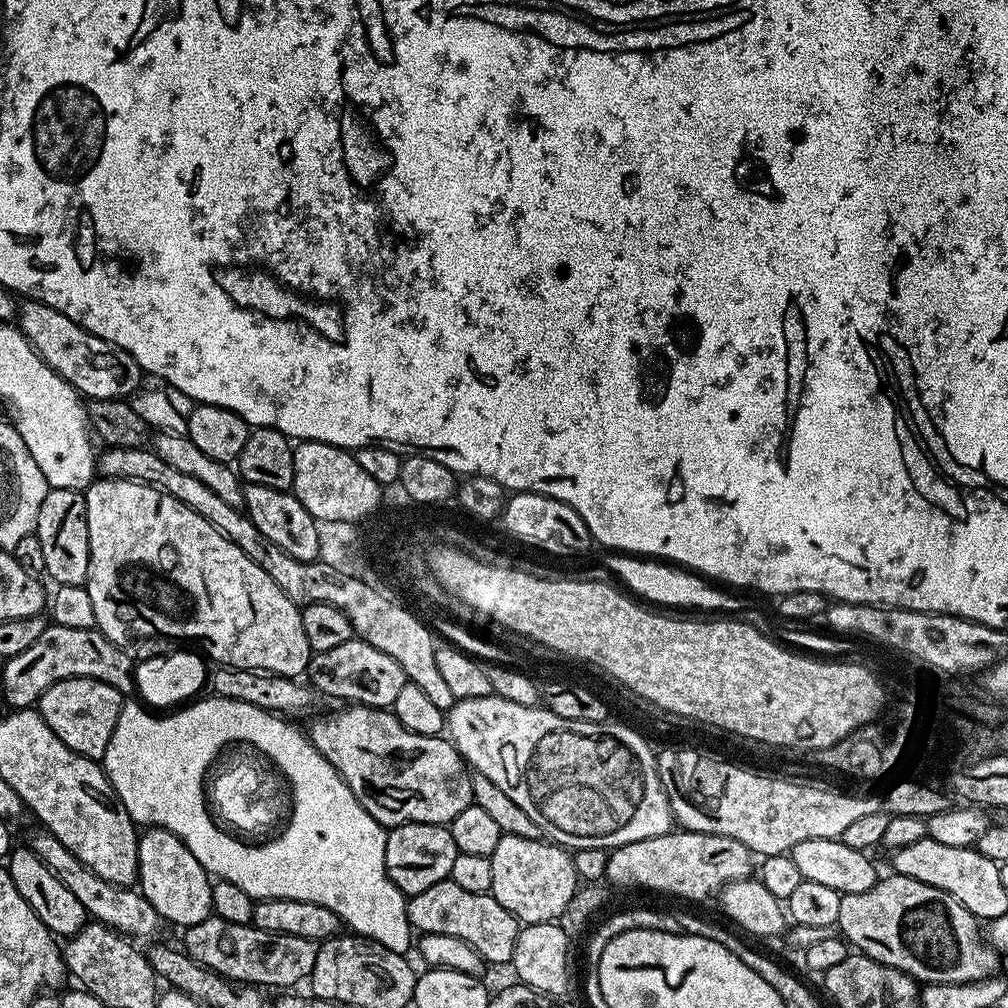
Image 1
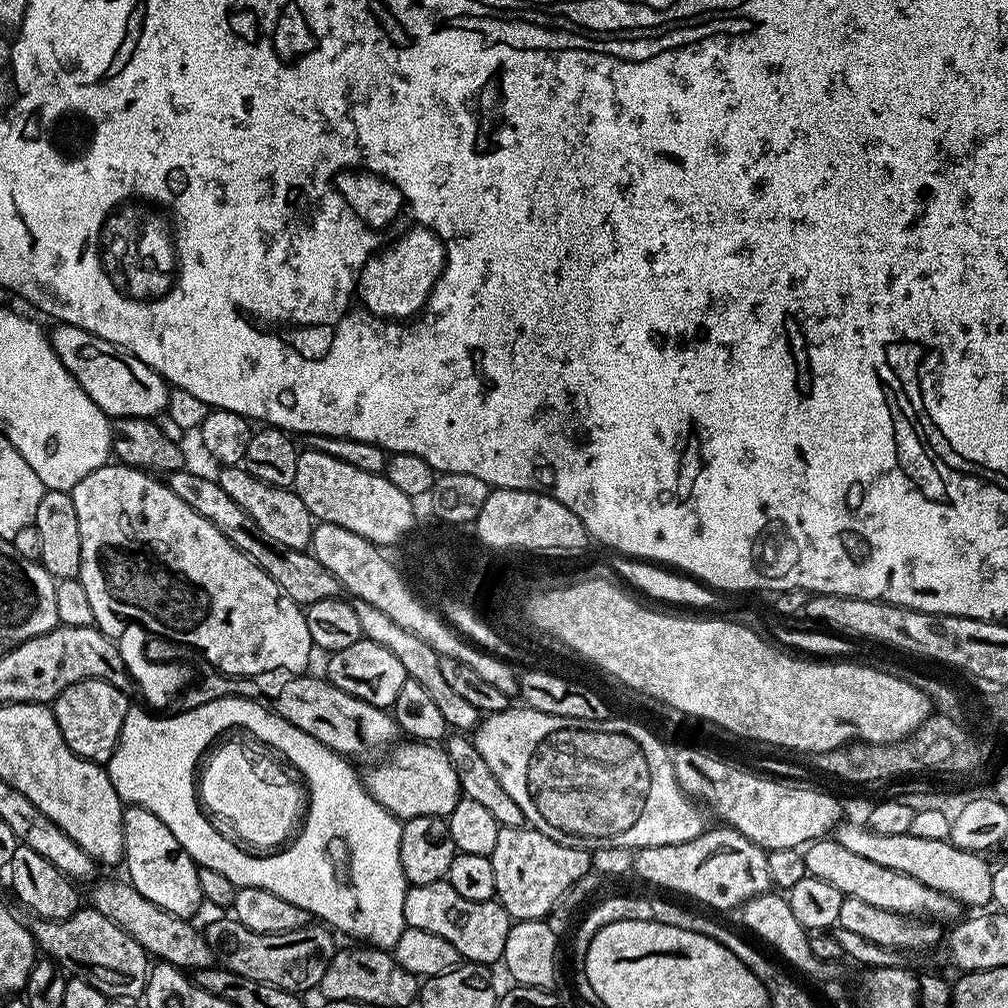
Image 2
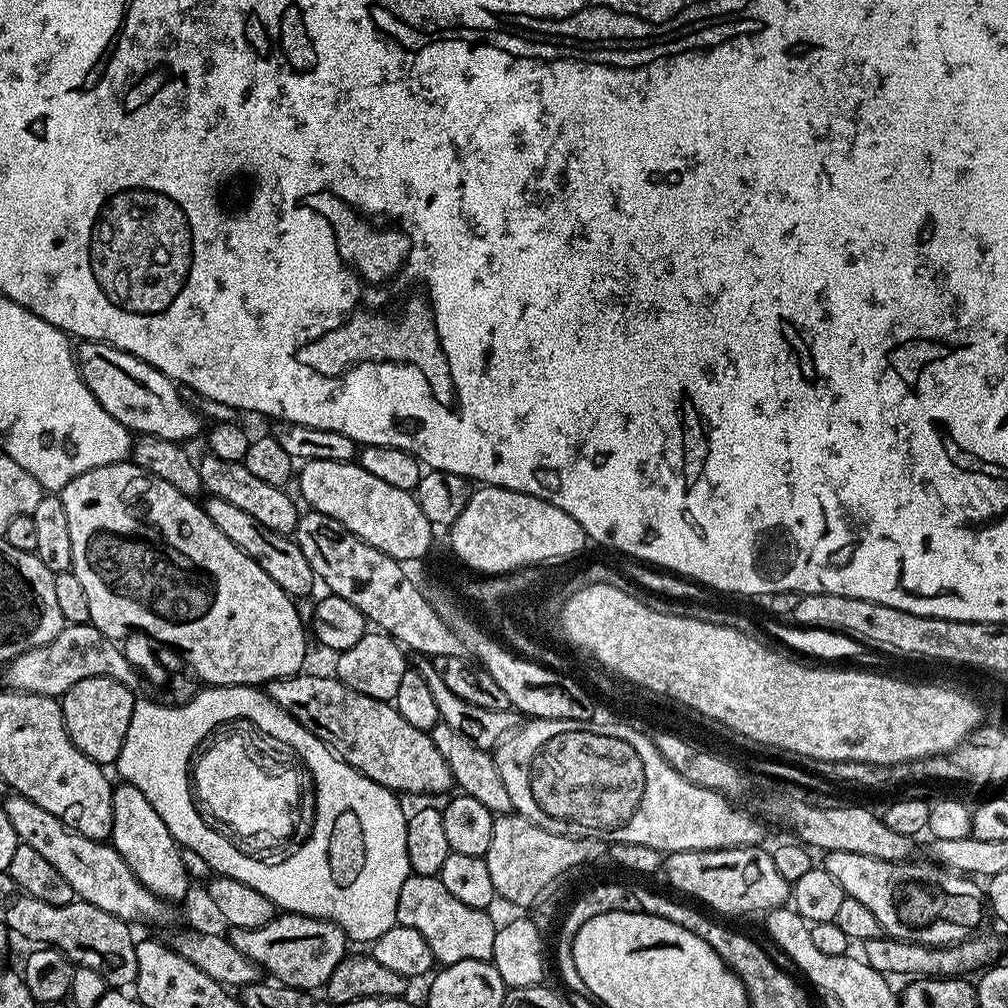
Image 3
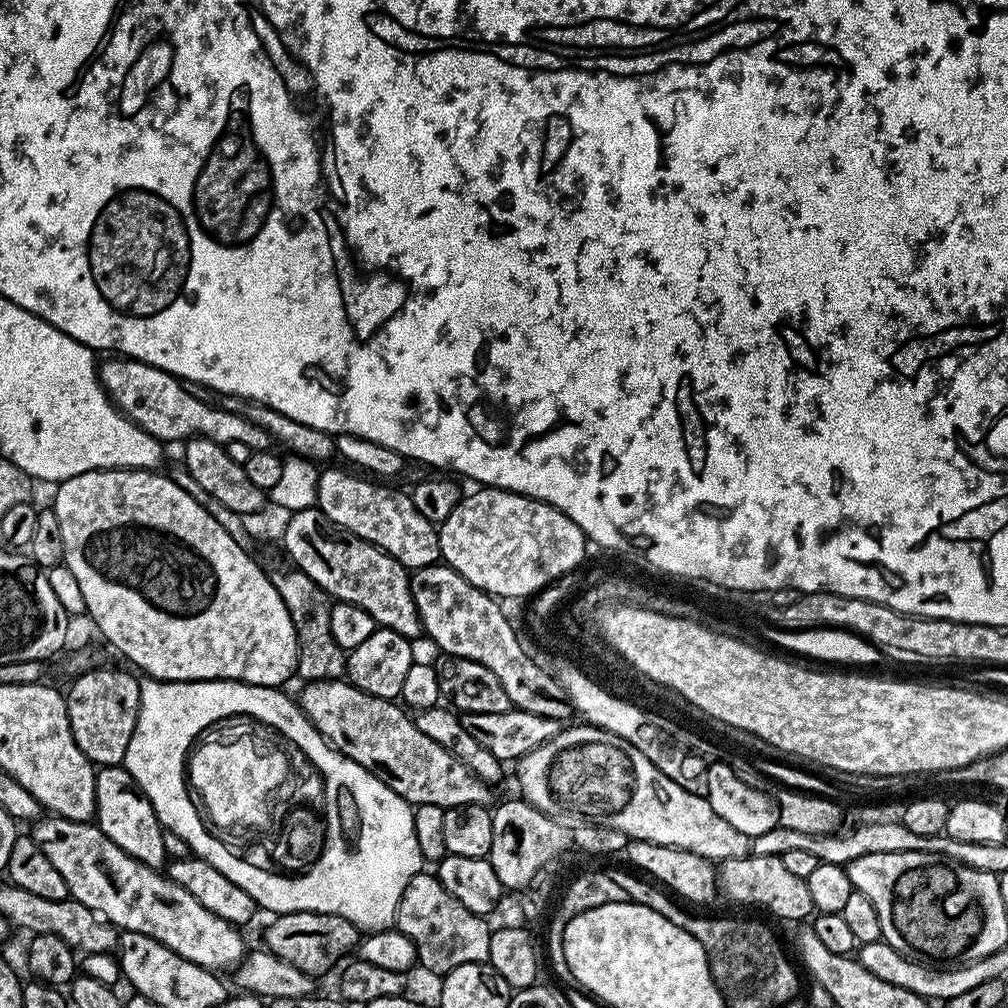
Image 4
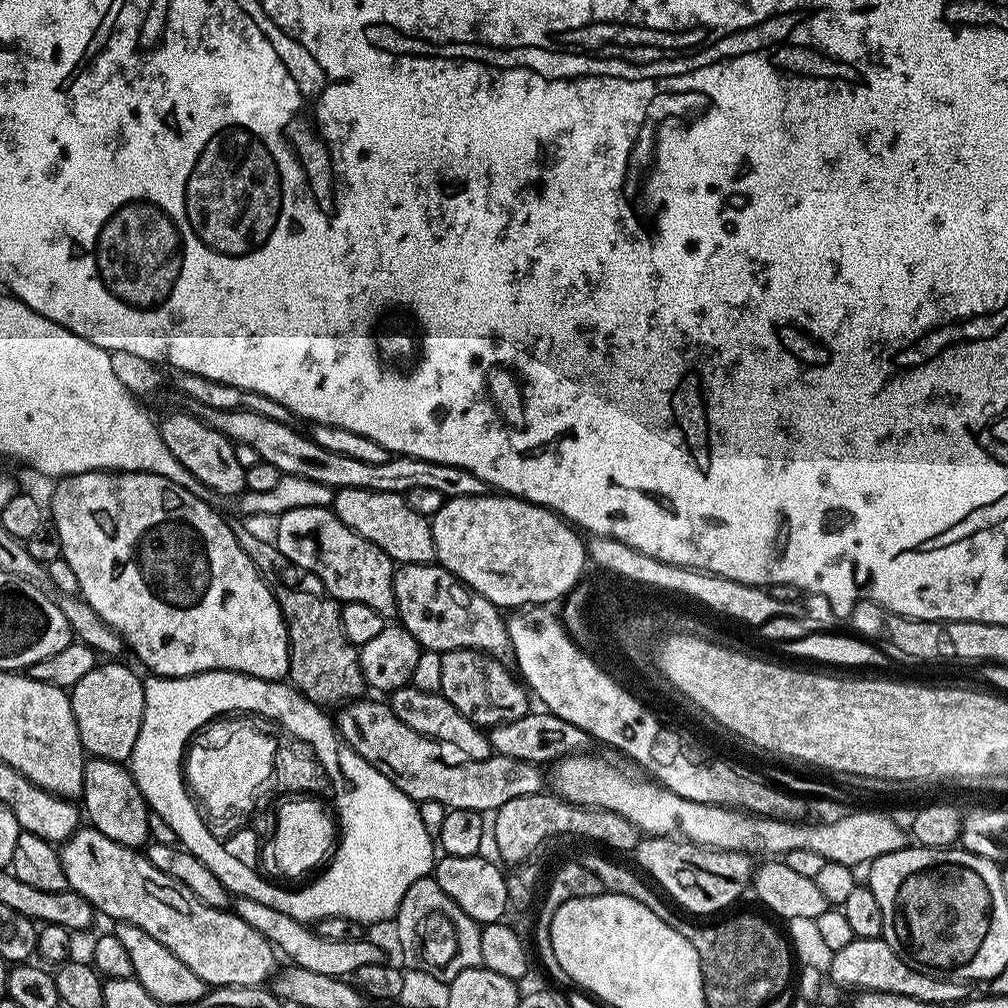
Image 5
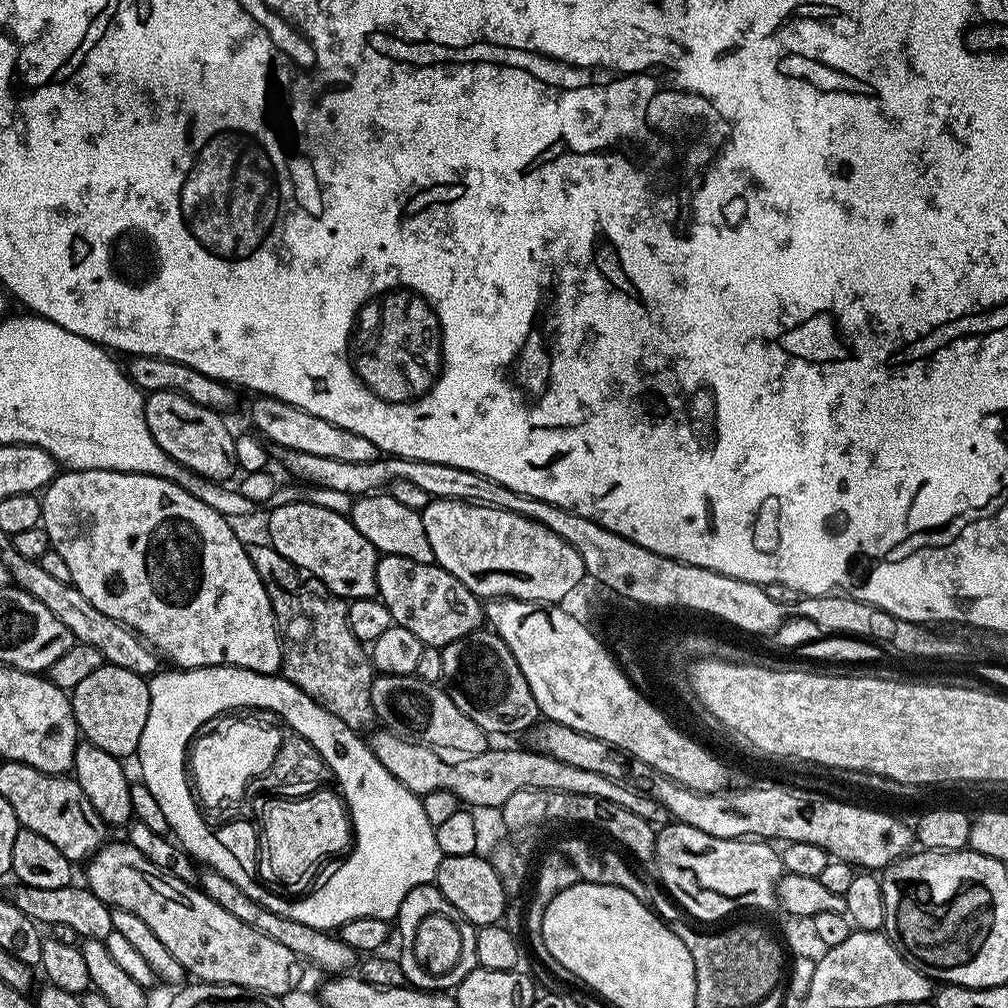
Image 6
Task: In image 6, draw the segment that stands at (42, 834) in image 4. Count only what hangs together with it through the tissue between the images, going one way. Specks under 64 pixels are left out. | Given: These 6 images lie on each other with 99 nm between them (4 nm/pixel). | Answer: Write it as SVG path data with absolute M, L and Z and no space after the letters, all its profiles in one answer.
M127 842L121 844L105 843L104 847L90 857L87 861L88 880L86 887L93 892L97 898L109 908L121 908L130 910L130 914L138 914L154 934L178 962L182 962L185 973L189 977L206 984L233 984L249 988L255 992L265 992L271 996L281 998L291 991L299 989L301 993L315 993L322 984L322 972L315 964L305 962L294 950L287 946L281 946L274 942L274 938L266 938L262 930L254 930L254 926L246 926L234 918L234 914L229 914L201 892L199 887L182 882L178 878L171 876L169 872L163 872L146 854L134 850L134 846Z

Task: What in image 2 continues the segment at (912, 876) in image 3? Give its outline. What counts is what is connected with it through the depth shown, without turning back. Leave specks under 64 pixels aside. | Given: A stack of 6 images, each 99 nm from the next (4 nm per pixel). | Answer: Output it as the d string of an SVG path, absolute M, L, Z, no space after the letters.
M834 838L813 840L802 853L807 875L822 878L822 882L830 882L830 886L838 886L838 890L845 896L862 898L862 902L870 906L896 912L899 916L931 918L933 921L948 920L952 916L954 904L951 899L942 898L930 886L918 882L918 878L910 878L906 874L898 874L898 870L886 870L886 866L869 862L867 858L846 850L846 846Z

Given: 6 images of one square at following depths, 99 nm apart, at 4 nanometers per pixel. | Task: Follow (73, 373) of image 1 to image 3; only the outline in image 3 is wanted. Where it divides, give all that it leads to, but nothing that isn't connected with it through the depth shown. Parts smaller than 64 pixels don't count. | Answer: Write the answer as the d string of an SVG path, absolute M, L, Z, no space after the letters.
M86 340L75 349L74 355L80 376L90 394L129 433L157 436L167 440L189 442L200 432L200 416L180 397L176 381L159 372L154 366L142 362L134 354L118 350L112 344L99 344Z

